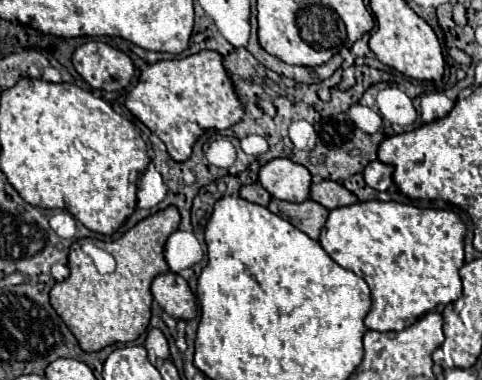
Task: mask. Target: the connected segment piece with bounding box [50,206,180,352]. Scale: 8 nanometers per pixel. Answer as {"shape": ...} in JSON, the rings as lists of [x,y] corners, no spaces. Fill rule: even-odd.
{"shape":[[[174,206],[160,210],[144,220],[140,220],[132,230],[122,234],[114,242],[96,242],[100,248],[110,252],[116,258],[116,270],[112,274],[98,274],[92,258],[88,258],[80,242],[76,240],[68,254],[70,276],[62,282],[56,282],[50,290],[52,308],[64,318],[64,324],[72,330],[78,344],[86,352],[98,352],[112,344],[134,342],[150,322],[150,306],[152,294],[150,284],[158,274],[168,272],[168,264],[164,260],[164,244],[166,238],[178,228],[180,214]]]}

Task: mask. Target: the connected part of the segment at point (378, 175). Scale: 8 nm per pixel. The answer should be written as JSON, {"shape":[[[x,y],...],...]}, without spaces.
{"shape":[[[370,162],[364,168],[364,180],[370,188],[378,192],[386,192],[392,186],[392,166],[386,166],[382,162]]]}

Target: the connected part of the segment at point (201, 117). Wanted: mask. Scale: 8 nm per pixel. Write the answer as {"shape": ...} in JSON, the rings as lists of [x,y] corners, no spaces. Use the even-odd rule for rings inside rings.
{"shape":[[[212,50],[152,64],[128,92],[126,108],[166,144],[168,154],[178,162],[190,158],[194,142],[206,130],[226,130],[244,116],[230,76],[222,66],[222,56]]]}

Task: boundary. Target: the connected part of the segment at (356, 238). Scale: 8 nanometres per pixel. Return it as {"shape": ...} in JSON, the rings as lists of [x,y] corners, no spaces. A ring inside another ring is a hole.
{"shape":[[[368,200],[330,210],[330,216],[320,232],[318,242],[334,262],[362,276],[370,286],[372,310],[364,318],[366,328],[388,332],[404,330],[428,312],[442,312],[446,304],[462,296],[462,282],[458,270],[465,263],[465,235],[466,226],[452,209],[419,208],[400,202]]]}

